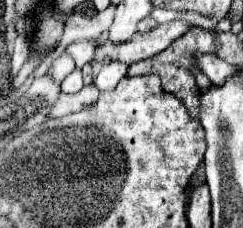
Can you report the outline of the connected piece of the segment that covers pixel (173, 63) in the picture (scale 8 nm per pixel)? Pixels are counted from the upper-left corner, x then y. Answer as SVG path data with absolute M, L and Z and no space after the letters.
M189 27L189 31L185 35L181 35L179 39L175 39L165 51L157 53L155 57L137 61L129 65L127 77L139 77L139 75L157 75L161 79L161 87L165 93L175 95L179 101L185 103L189 115L193 119L199 119L199 107L201 107L201 91L197 87L197 79L193 69L199 67L195 55L215 55L215 51L219 49L219 41L217 41L217 31L215 29L203 29L203 27Z

